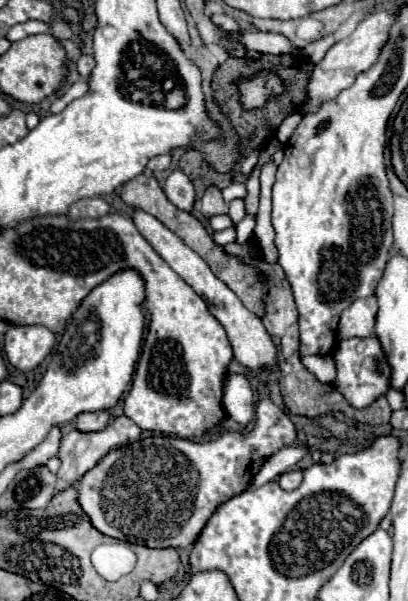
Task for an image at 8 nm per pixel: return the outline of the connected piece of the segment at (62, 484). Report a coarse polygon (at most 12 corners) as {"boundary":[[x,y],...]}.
{"boundary":[[126,416],[100,432],[62,438],[58,490],[74,484],[104,454],[140,440]]}

